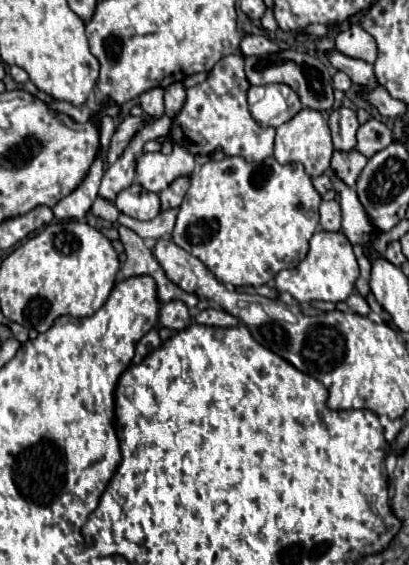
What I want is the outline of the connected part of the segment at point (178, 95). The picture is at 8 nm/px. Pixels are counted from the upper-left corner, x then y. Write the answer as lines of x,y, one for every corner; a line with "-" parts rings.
172,84
168,88
168,96
170,96
170,102
172,102
172,118
182,110
182,104
186,100
186,92
182,88
182,84

